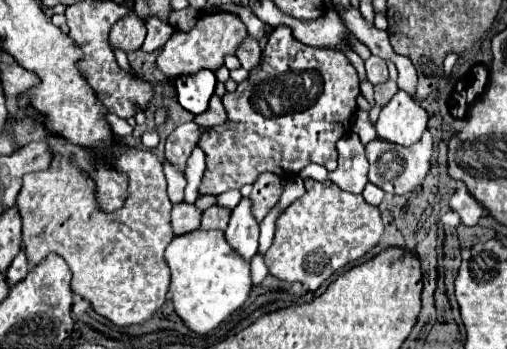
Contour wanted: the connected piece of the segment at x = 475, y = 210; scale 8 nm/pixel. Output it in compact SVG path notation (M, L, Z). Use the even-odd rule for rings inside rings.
M461 183L457 187L457 191L453 193L453 197L451 197L451 209L461 215L461 223L467 225L467 227L477 225L479 219L485 213L485 209L481 207L481 203L477 203L477 199L473 199L473 195L469 195L465 183Z

